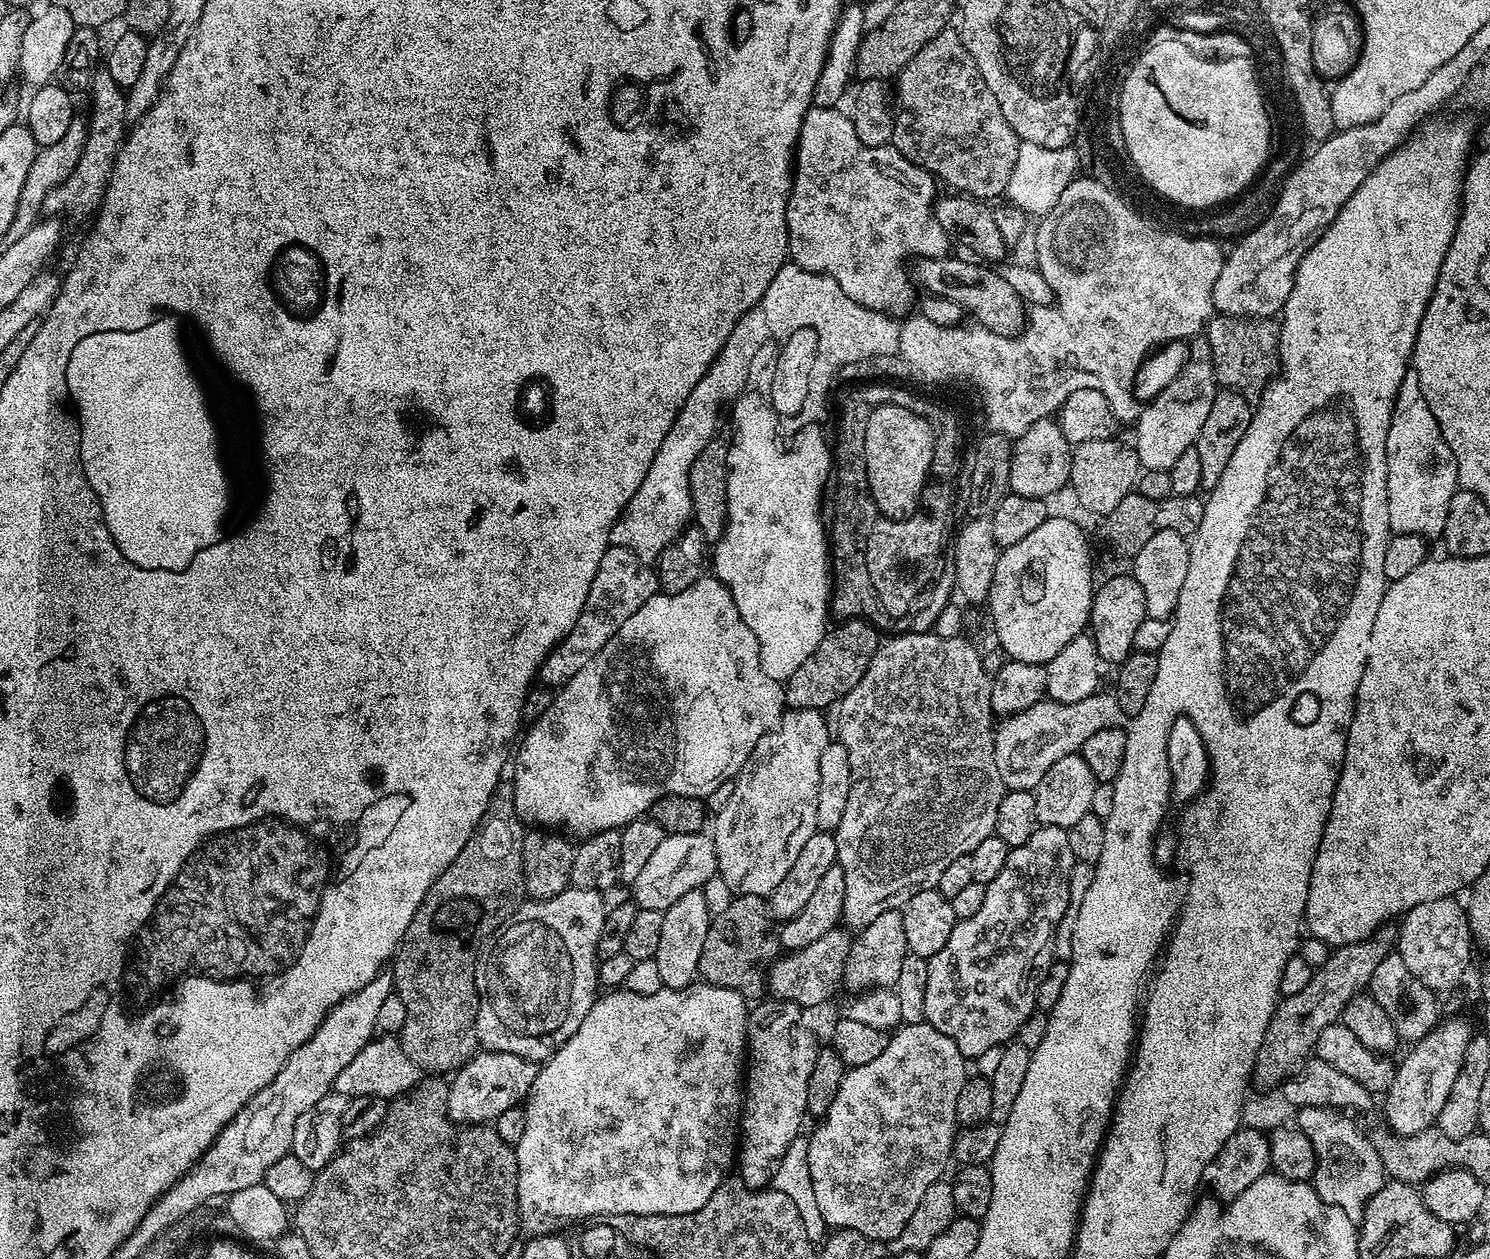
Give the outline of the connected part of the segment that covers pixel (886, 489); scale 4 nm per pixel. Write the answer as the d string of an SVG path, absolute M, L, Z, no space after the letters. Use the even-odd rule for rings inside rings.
M898 406L872 412L872 424L868 424L870 494L883 519L907 520L918 510L920 496L932 470L928 456L932 456L932 432L928 432L924 420L916 420L914 410Z

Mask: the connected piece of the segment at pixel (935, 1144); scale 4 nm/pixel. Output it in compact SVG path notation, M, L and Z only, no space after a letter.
M927 1022L923 1024L904 1024L891 1033L886 1050L878 1054L878 1058L873 1058L871 1062L866 1062L866 1066L847 1069L842 1078L842 1086L838 1086L838 1094L834 1094L834 1102L830 1102L828 1111L824 1113L822 1122L816 1128L816 1133L807 1141L808 1157L810 1158L810 1182L814 1182L814 1195L818 1202L818 1210L822 1213L825 1225L829 1229L835 1230L845 1228L846 1230L858 1230L870 1242L876 1240L888 1240L894 1242L898 1234L910 1222L914 1210L918 1210L918 1202L922 1202L926 1190L934 1186L945 1175L948 1162L953 1159L952 1146L958 1133L956 1122L956 1111L958 1110L958 1094L962 1094L962 1086L966 1079L965 1056L958 1050L958 1046L946 1034L934 1030Z

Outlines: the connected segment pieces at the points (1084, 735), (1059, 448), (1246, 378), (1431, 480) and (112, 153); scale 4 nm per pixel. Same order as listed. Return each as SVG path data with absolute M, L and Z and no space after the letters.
M1098 690L1094 695L1082 698L1077 703L1058 703L1045 698L1014 716L1005 717L997 725L993 733L994 760L1007 791L1033 791L1054 763L1068 754L1078 754L1086 740L1098 730L1127 729L1131 717L1118 705L1115 693L1104 691Z
M1049 418L1034 422L1026 434L1015 437L1010 458L1010 492L1014 496L1044 500L1069 487L1073 444L1062 434L1059 423Z
M1213 315L1206 325L1216 382L1221 389L1259 397L1280 366L1280 329L1272 318Z
M1410 370L1398 386L1390 430L1386 434L1388 455L1388 509L1390 526L1396 534L1414 534L1425 538L1443 537L1446 510L1450 498L1458 491L1457 466L1454 454L1442 438L1438 418L1426 403L1426 394L1418 382L1418 374Z
M98 70L90 85L91 92L92 116L90 115L88 120L88 137L86 146L82 150L82 158L78 158L78 166L74 166L70 178L56 185L44 203L44 212L52 218L59 217L61 215L59 212L69 212L72 216L91 217L99 209L101 202L104 201L104 191L116 161L116 154L126 139L124 124L126 125L128 115L124 101L125 89L120 88L118 82L114 82L114 78L110 78L107 70Z

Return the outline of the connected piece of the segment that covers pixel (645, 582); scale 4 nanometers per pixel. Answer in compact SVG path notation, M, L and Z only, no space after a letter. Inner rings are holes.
M610 546L606 554L602 554L602 562L598 562L598 574L594 574L594 582L590 582L590 594L586 594L586 606L582 606L582 614L578 614L578 622L552 650L552 654L544 660L538 673L539 679L545 685L563 686L602 646L606 646L608 637L616 631L616 627L642 606L651 596L661 591L660 577L657 569L651 563L630 554L630 550Z

